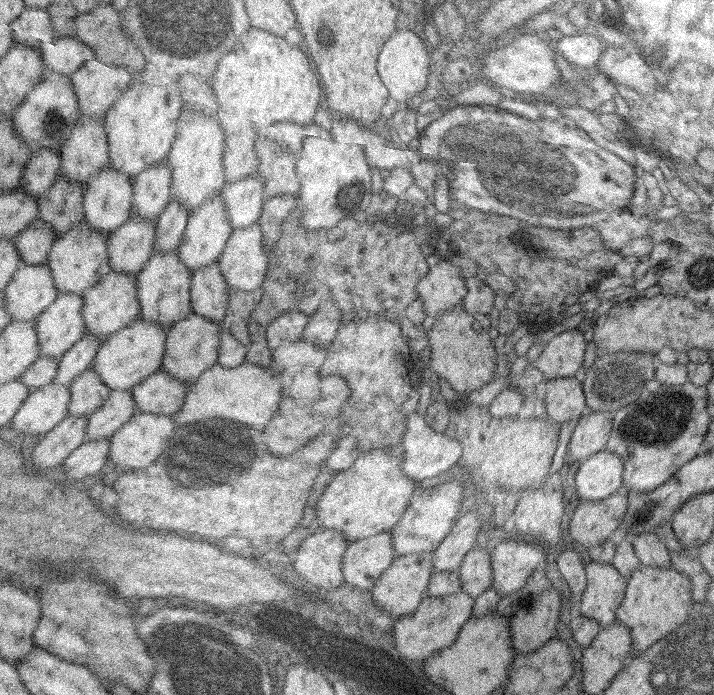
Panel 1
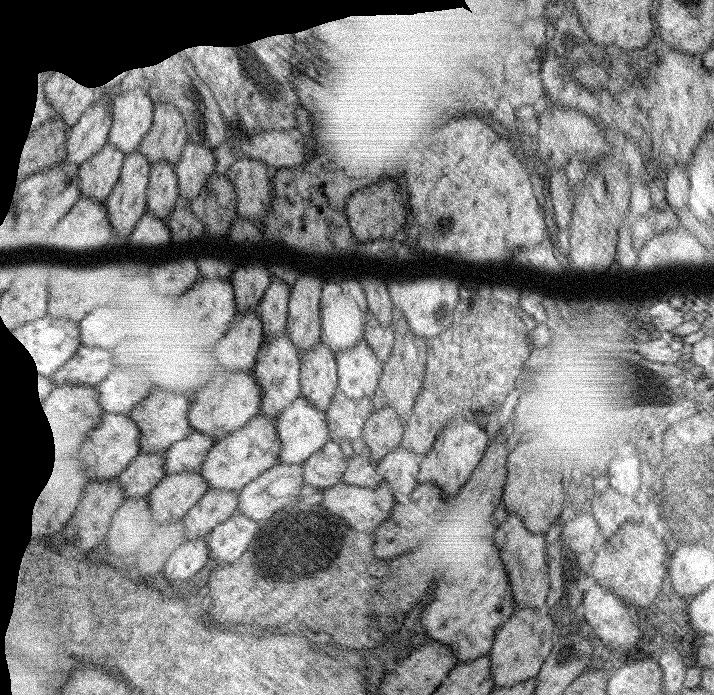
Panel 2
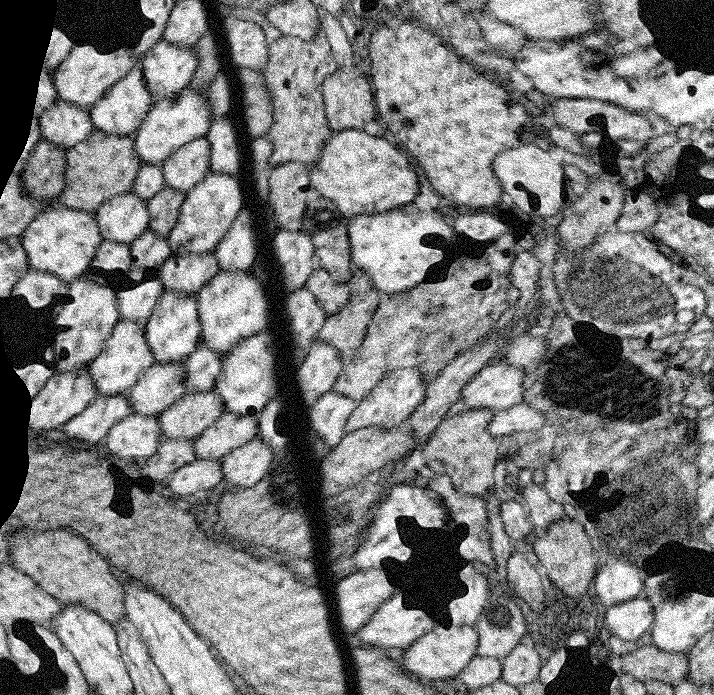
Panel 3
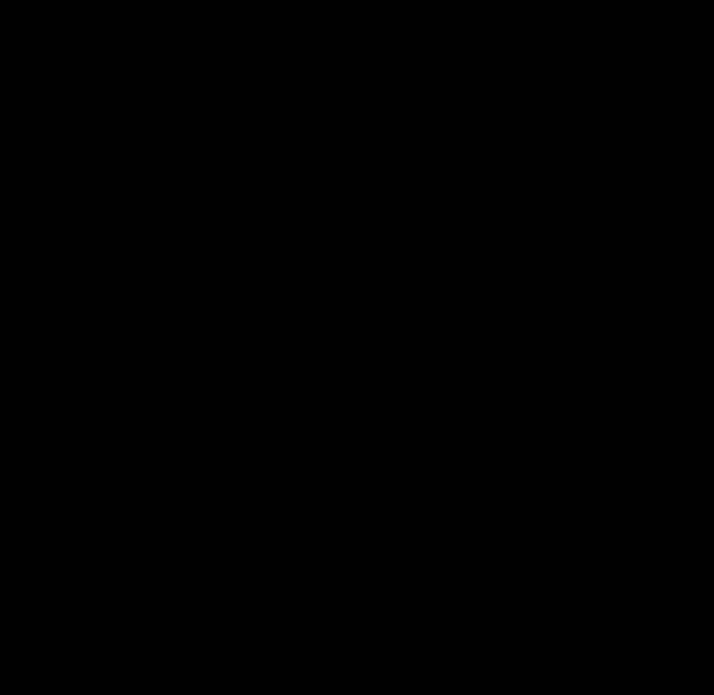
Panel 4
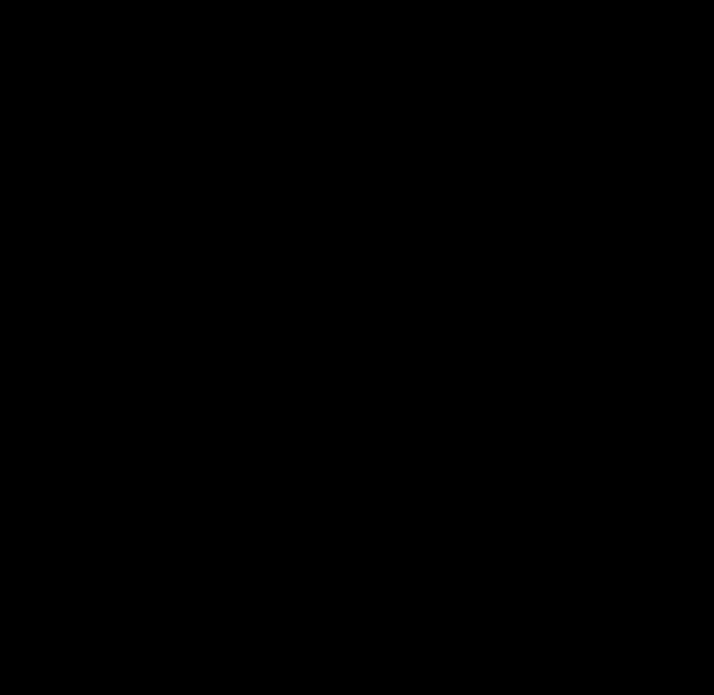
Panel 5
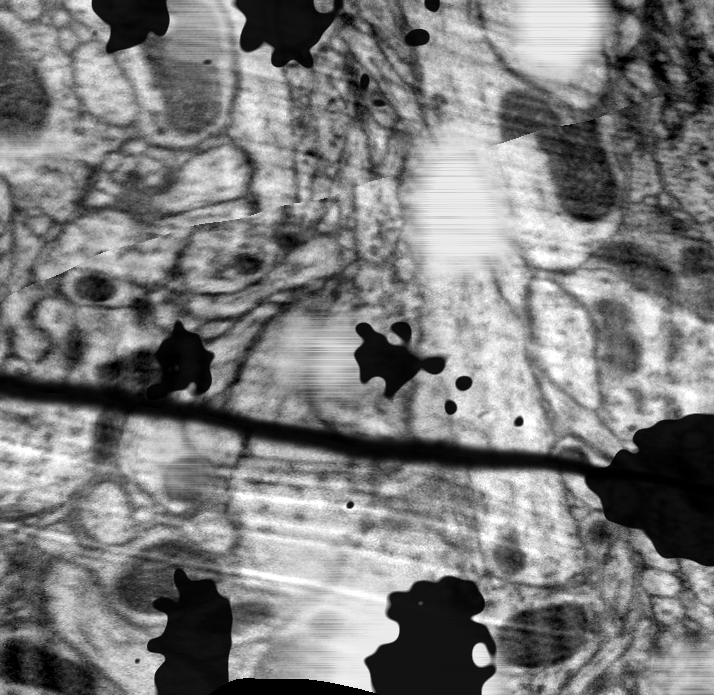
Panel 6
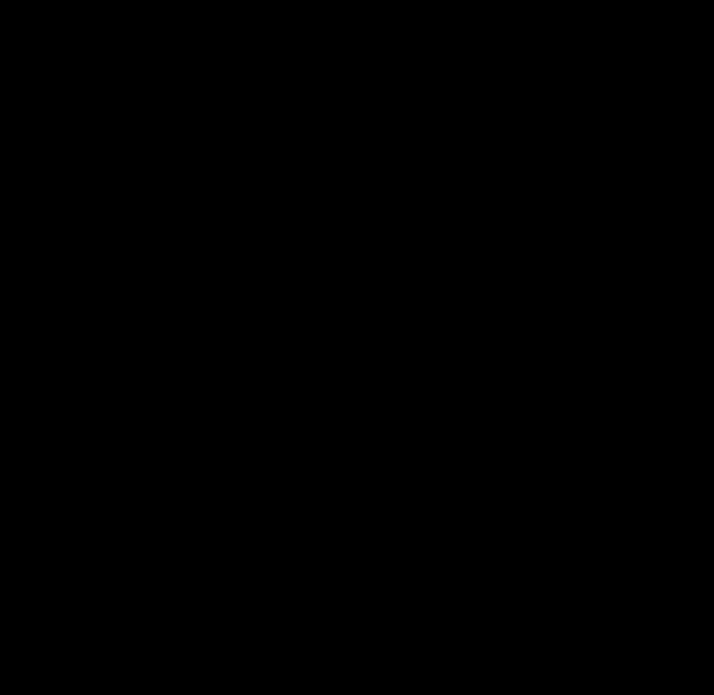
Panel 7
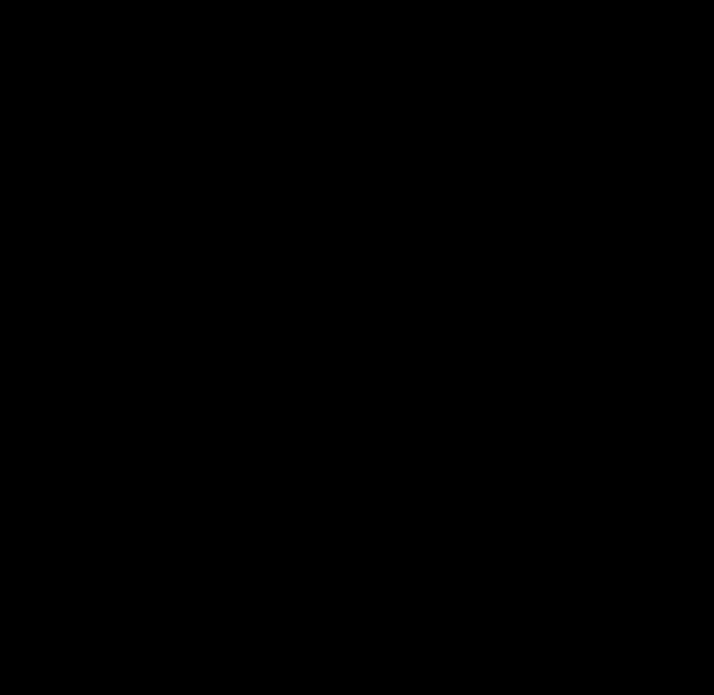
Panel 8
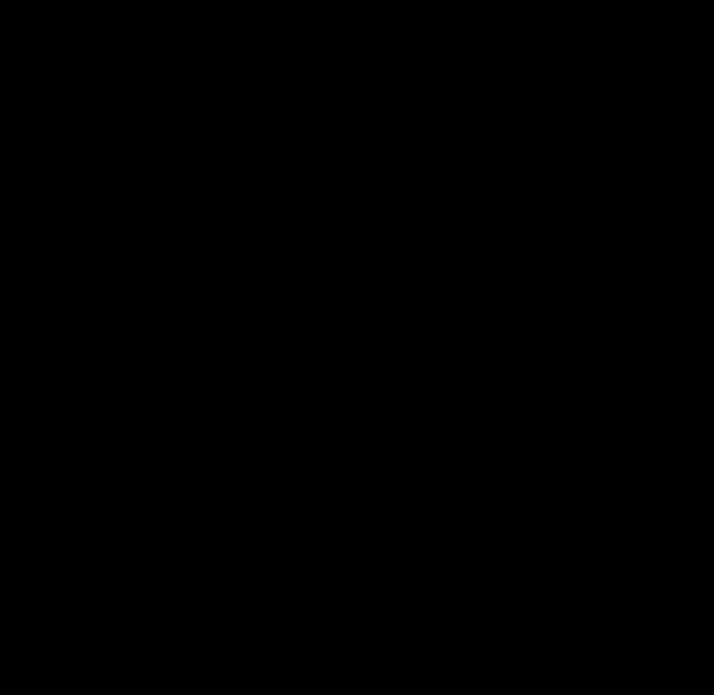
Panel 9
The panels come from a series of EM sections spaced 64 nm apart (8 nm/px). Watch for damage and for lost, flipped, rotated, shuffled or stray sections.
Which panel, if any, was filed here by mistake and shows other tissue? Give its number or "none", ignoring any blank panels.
6

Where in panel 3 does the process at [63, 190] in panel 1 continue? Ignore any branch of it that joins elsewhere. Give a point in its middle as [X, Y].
[164, 211]

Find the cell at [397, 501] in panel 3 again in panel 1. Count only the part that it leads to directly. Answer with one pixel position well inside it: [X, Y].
[367, 500]

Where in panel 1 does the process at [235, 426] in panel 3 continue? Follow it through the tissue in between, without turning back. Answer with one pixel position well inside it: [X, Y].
[103, 424]

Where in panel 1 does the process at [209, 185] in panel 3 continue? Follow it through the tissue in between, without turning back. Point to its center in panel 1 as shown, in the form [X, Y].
[108, 201]

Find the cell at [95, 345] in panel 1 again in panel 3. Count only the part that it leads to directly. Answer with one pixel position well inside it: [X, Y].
[202, 370]

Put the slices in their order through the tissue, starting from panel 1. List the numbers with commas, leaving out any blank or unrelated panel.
1, 2, 3

